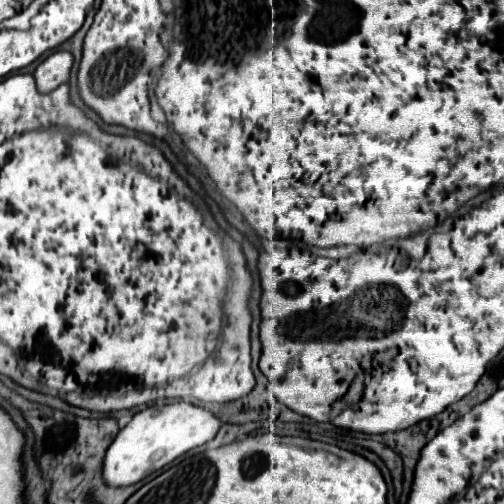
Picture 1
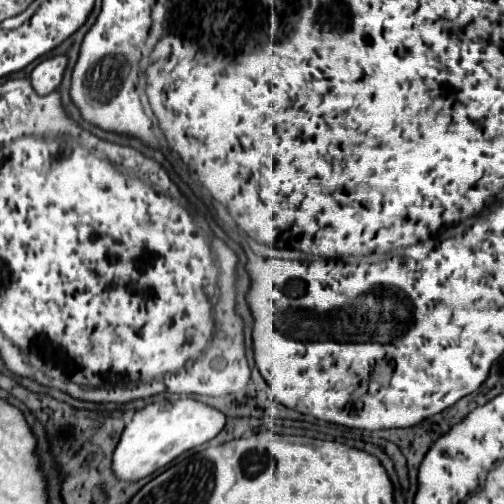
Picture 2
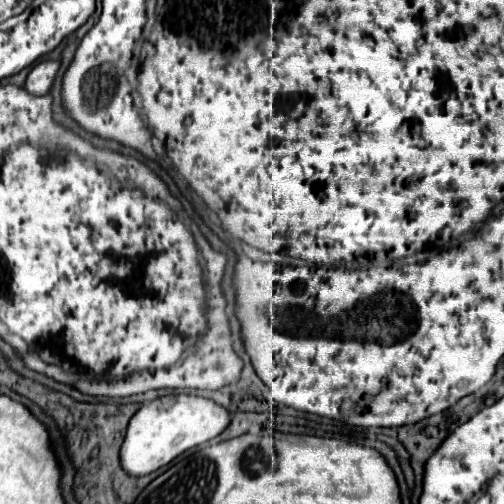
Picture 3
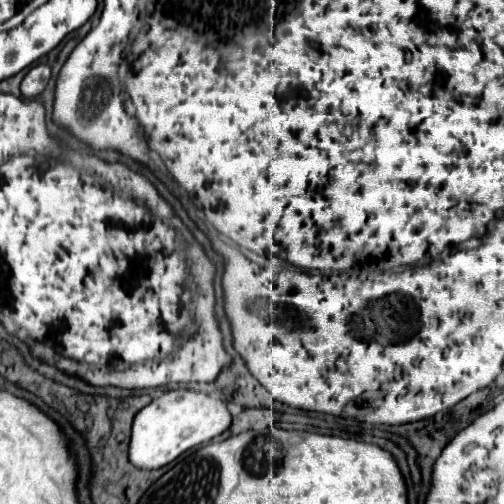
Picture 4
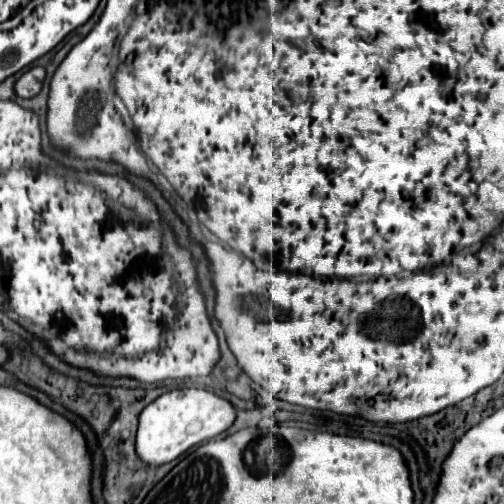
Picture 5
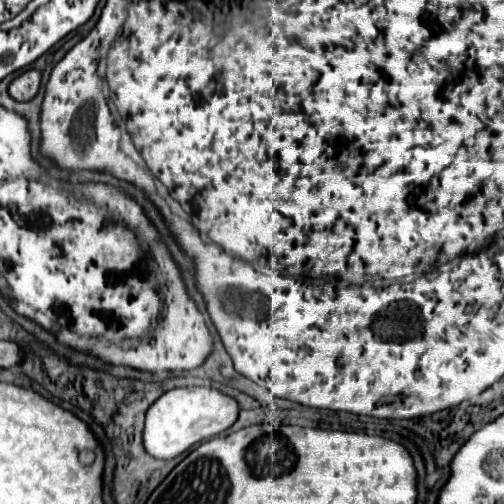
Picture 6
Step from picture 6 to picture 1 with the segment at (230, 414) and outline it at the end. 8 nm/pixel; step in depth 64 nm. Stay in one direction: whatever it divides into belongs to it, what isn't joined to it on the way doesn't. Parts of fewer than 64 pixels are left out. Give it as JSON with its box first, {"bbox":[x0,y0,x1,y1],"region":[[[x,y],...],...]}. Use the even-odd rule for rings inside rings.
{"bbox":[104,402,222,486],"region":[[[188,402],[148,406],[146,410],[134,414],[132,422],[118,432],[112,446],[108,448],[104,458],[104,480],[112,486],[136,484],[146,476],[162,470],[184,452],[212,440],[220,426],[222,422],[218,416]]]}

